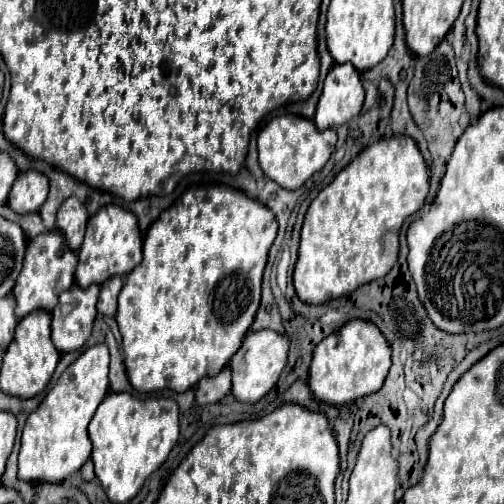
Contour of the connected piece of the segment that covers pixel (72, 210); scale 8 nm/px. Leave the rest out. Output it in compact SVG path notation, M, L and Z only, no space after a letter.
M76 197L66 199L60 205L58 219L56 219L56 227L60 229L60 233L66 239L66 245L72 251L78 251L80 249L86 223L88 223L88 211L86 211L86 207Z

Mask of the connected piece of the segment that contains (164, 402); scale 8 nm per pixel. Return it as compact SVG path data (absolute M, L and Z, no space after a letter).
M108 393L96 409L96 415L88 427L92 439L92 461L96 477L102 483L112 503L128 503L144 485L144 481L166 461L170 449L178 439L178 405L172 399L136 399L130 393Z

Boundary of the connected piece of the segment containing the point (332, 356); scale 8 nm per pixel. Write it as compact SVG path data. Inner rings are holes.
M352 319L340 331L328 335L314 349L308 385L318 401L344 405L376 393L390 369L390 345L372 321Z

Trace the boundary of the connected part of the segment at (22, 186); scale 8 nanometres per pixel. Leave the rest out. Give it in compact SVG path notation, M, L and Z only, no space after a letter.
M38 171L20 173L8 195L8 207L16 213L36 213L48 197L48 179Z

